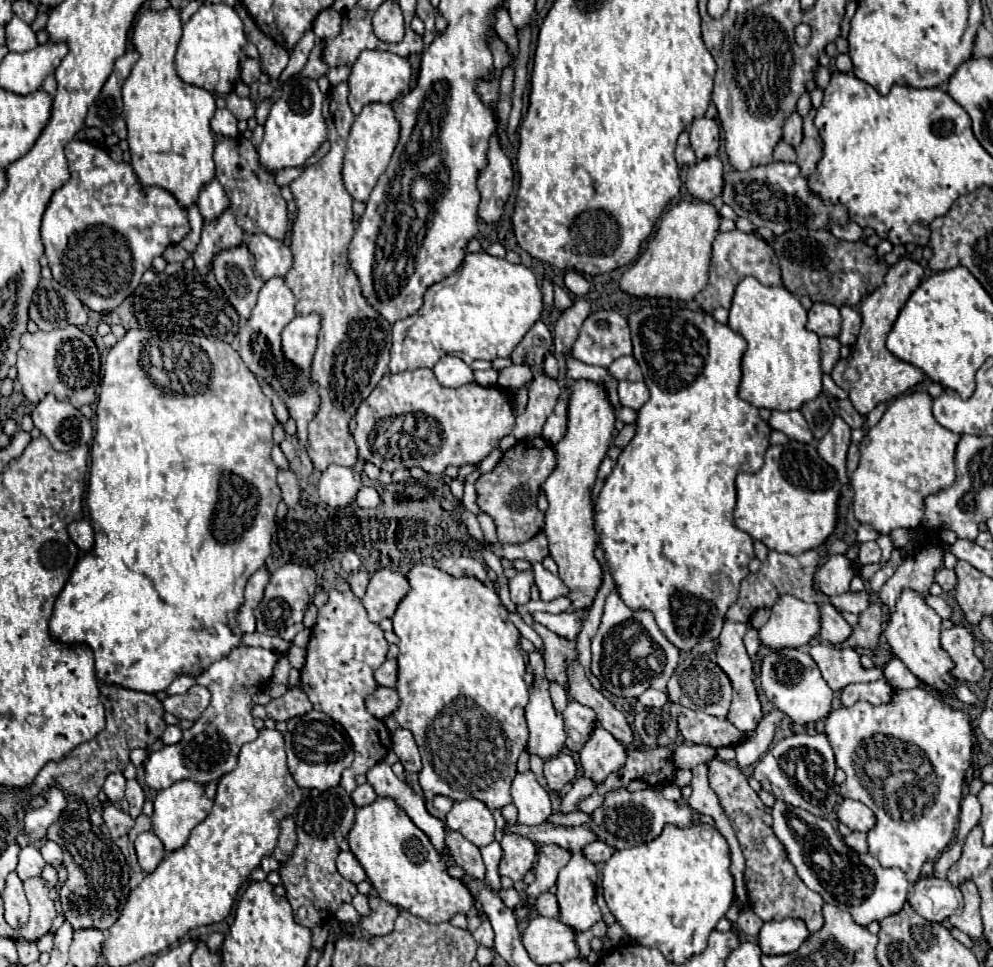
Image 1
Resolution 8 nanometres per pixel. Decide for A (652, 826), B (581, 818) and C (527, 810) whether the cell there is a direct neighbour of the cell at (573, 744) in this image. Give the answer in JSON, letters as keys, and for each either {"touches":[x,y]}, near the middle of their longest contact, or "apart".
{"A":"apart","B":"apart","C":"apart"}

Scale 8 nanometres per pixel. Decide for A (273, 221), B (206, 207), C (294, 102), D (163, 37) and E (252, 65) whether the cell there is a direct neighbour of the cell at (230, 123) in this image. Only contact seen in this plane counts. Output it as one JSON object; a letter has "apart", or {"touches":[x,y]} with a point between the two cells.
{"A":{"touches":[228,136]},"B":"apart","C":"apart","D":{"touches":[210,124]},"E":"apart"}

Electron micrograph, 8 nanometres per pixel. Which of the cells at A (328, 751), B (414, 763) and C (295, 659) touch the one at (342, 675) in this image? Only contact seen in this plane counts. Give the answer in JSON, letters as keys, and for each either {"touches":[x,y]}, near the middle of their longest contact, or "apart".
{"A":{"touches":[344,731]},"B":{"touches":[390,740]},"C":{"touches":[305,659]}}

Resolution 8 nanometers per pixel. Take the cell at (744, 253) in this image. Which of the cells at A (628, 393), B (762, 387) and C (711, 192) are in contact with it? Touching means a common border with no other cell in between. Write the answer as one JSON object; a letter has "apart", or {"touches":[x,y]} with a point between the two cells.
{"A":"apart","B":{"touches":[757,280]},"C":"apart"}

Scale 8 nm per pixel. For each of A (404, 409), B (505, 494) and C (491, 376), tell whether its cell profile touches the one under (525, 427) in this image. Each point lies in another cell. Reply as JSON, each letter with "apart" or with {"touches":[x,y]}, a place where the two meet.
{"A":{"touches":[514,425]},"B":{"touches":[528,438]},"C":"apart"}

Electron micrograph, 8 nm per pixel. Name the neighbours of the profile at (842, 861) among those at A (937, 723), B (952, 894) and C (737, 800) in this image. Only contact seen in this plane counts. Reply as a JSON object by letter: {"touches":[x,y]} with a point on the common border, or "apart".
{"A":{"touches":[891,867]},"B":{"touches":[908,893]},"C":{"touches":[794,868]}}

